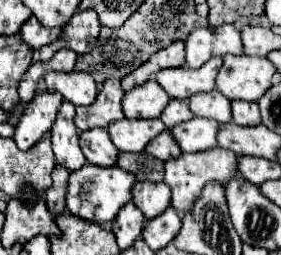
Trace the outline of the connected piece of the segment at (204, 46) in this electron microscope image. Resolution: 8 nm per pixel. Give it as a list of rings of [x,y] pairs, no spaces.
[[[222,25],[216,29],[194,29],[186,39],[186,65],[198,69],[206,59],[222,55],[242,55],[240,33],[234,25]]]

